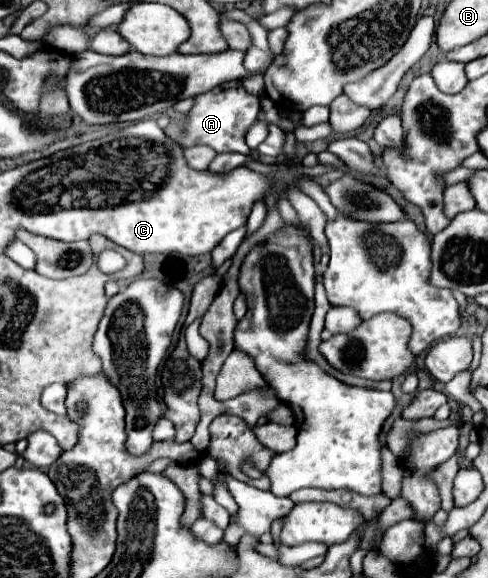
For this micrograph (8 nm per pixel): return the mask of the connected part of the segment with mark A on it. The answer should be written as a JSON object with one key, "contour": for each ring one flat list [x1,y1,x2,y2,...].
{"contour":[[229,81,225,85,215,87,213,91,201,93,195,97,195,105,181,121,173,121,165,127,165,135,173,139,179,147,187,149,193,145,207,145,217,153,243,153,249,155,251,149,245,143,245,133,255,123,259,113,259,97,245,91,241,81]]}

